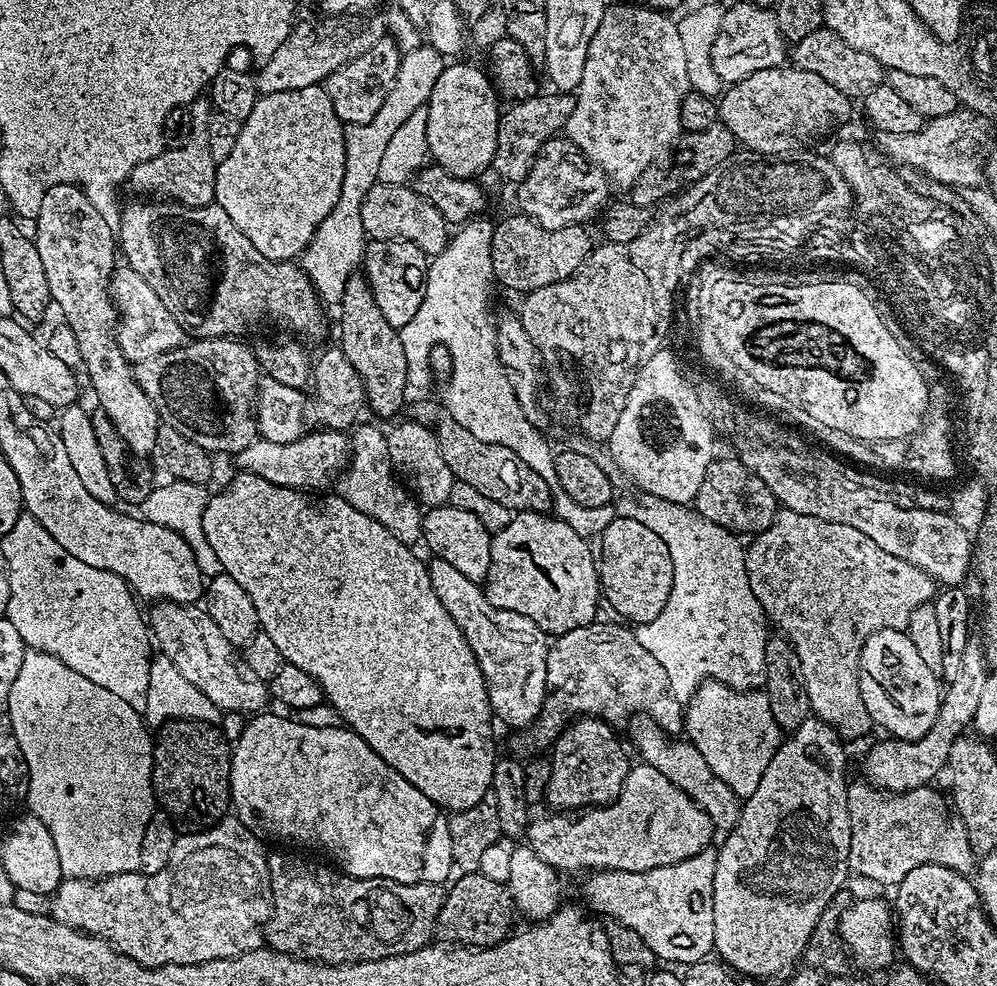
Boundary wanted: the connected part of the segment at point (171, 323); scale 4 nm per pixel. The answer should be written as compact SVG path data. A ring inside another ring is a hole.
M117 266L112 270L110 285L112 304L116 307L116 345L122 350L129 364L141 364L146 358L166 354L186 343L184 327L176 321L174 314L162 306L162 298L150 290L150 285L141 278L138 270Z

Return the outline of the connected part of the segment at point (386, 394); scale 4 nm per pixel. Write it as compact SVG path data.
M355 274L346 282L346 288L342 293L341 302L338 305L340 311L340 348L343 359L354 366L358 378L362 378L362 386L366 390L368 399L367 407L372 408L376 416L396 416L400 412L400 407L404 404L404 391L410 388L408 382L408 371L406 370L406 353L402 351L402 338L390 322L386 322L386 317L382 315L382 310L378 310L378 302L374 302L374 294L368 285L368 279L363 274Z

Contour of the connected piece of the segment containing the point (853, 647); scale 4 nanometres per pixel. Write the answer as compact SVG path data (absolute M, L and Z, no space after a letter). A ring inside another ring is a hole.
M781 507L770 526L753 535L750 542L752 545L750 543L747 545L744 554L746 574L750 578L750 590L754 590L754 598L758 598L769 625L792 643L798 654L798 662L802 662L802 678L804 679L804 689L808 695L808 707L811 715L815 719L829 724L845 741L856 740L859 736L866 735L868 731L873 731L874 725L866 710L866 702L862 702L862 690L860 689L862 646L866 642L866 638L870 638L870 634L883 628L907 629L910 614L914 614L914 610L918 610L918 606L929 603L937 595L936 581L922 570L918 570L918 566L910 566L910 562L906 562L902 558L894 558L894 554L886 554L886 550L882 550L882 546L877 546L871 538L866 538L866 534L862 534L862 530L854 530L854 526L842 526L842 522L826 522L822 518L810 518L810 514L798 514L785 507Z

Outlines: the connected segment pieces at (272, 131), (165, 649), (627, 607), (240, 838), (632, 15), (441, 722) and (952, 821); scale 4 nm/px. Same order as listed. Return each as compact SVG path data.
M318 84L282 94L263 94L254 102L254 110L241 123L238 142L234 142L228 157L216 166L214 203L228 211L234 226L254 242L258 254L285 262L304 255L319 224L333 210L342 191L346 167L343 130L327 87Z
M156 602L151 605L152 613L146 616L146 623L150 629L151 639L155 647L178 671L214 706L218 706L221 713L241 712L243 714L260 714L270 704L268 685L257 676L246 671L245 665L235 656L234 646L222 638L222 630L214 626L214 618L203 607L196 604L169 604Z
M613 515L598 543L600 591L606 604L621 616L617 616L621 621L632 626L658 618L662 606L666 606L666 598L670 598L670 586L674 586L674 562L670 562L666 542L650 526L642 526L634 518Z
M229 814L212 828L177 835L166 868L153 876L139 871L114 874L103 880L61 880L50 896L50 915L66 926L102 938L117 952L147 968L201 964L253 952L265 943L266 925L272 919L273 909L269 857L266 852L264 856L260 844L263 844L261 837L255 836L241 820Z
M640 4L607 5L588 48L584 73L576 91L576 107L563 129L565 137L607 174L611 185L621 184L626 190L637 185L652 164L667 159L683 133L681 102L691 87L677 21L670 19L669 15Z
M241 471L239 475L237 480L230 481L217 496L216 493L209 495L202 516L204 542L207 551L212 551L217 562L224 567L221 568L223 575L234 578L234 582L238 582L238 586L250 594L250 602L254 602L262 631L272 639L274 646L278 646L278 650L282 650L285 662L298 666L298 670L306 670L306 674L310 674L310 678L320 684L325 701L334 710L338 710L341 721L357 736L361 736L391 768L398 770L406 782L418 786L418 790L422 790L430 802L449 813L461 812L481 803L489 795L498 759L497 753L492 753L494 717L488 701L488 687L462 630L454 618L446 614L446 606L438 602L438 594L434 594L434 586L430 586L428 564L420 561L409 545L398 542L398 538L394 538L394 534L390 534L382 522L374 522L374 518L362 514L362 510L354 510L350 502L338 495L329 494L325 500L307 500L303 491L283 488L246 471Z
M855 782L848 785L848 817L850 818L850 846L848 847L848 867L853 873L856 872L860 876L865 876L868 880L873 880L876 884L889 884L895 886L902 882L902 878L906 878L906 874L910 874L910 870L914 870L914 866L922 866L923 864L941 864L947 868L952 868L956 872L965 874L971 873L977 867L978 856L972 851L972 843L968 840L968 831L964 829L964 824L951 811L944 809L944 800L935 792L935 787L925 786L923 788L915 788L909 792L886 792L876 788L873 784L867 782Z

